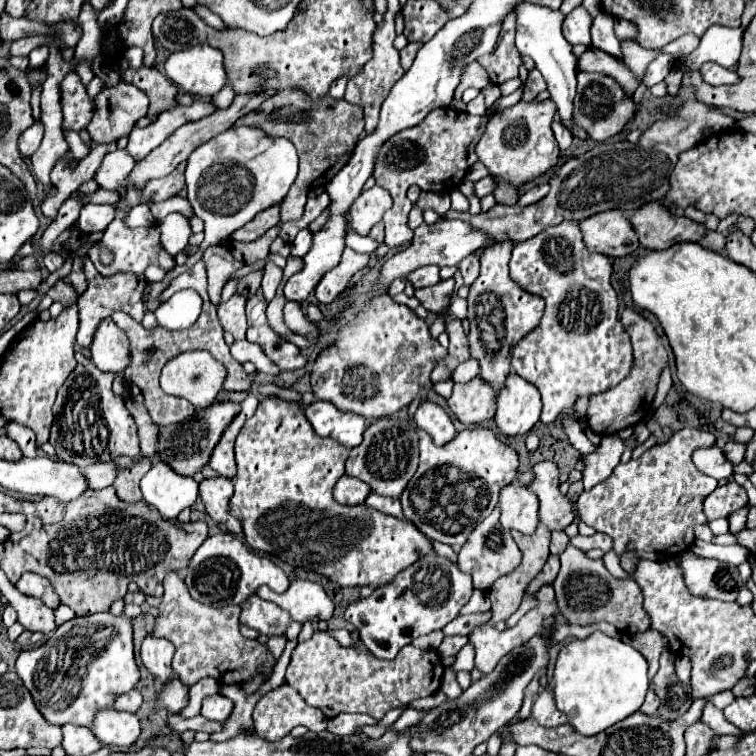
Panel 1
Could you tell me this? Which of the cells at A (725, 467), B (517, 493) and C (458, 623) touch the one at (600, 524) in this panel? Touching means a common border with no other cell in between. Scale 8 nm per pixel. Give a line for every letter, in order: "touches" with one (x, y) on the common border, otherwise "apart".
A: touches (696, 465)
B: apart
C: apart

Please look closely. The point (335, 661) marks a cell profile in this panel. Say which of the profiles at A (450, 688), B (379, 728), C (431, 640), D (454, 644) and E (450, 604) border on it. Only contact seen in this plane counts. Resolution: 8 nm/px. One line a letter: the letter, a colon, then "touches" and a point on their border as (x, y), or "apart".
A: touches (441, 679)
B: touches (390, 709)
C: touches (422, 650)
D: touches (439, 656)
E: touches (372, 652)

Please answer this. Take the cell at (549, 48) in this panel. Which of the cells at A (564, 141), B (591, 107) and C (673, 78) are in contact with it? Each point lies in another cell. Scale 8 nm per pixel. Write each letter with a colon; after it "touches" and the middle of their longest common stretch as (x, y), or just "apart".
A: touches (567, 127)
B: touches (573, 108)
C: apart

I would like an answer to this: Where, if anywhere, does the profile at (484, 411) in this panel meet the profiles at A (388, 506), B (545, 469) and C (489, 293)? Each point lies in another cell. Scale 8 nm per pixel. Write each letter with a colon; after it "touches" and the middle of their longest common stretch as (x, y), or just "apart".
A: apart
B: apart
C: touches (488, 382)

